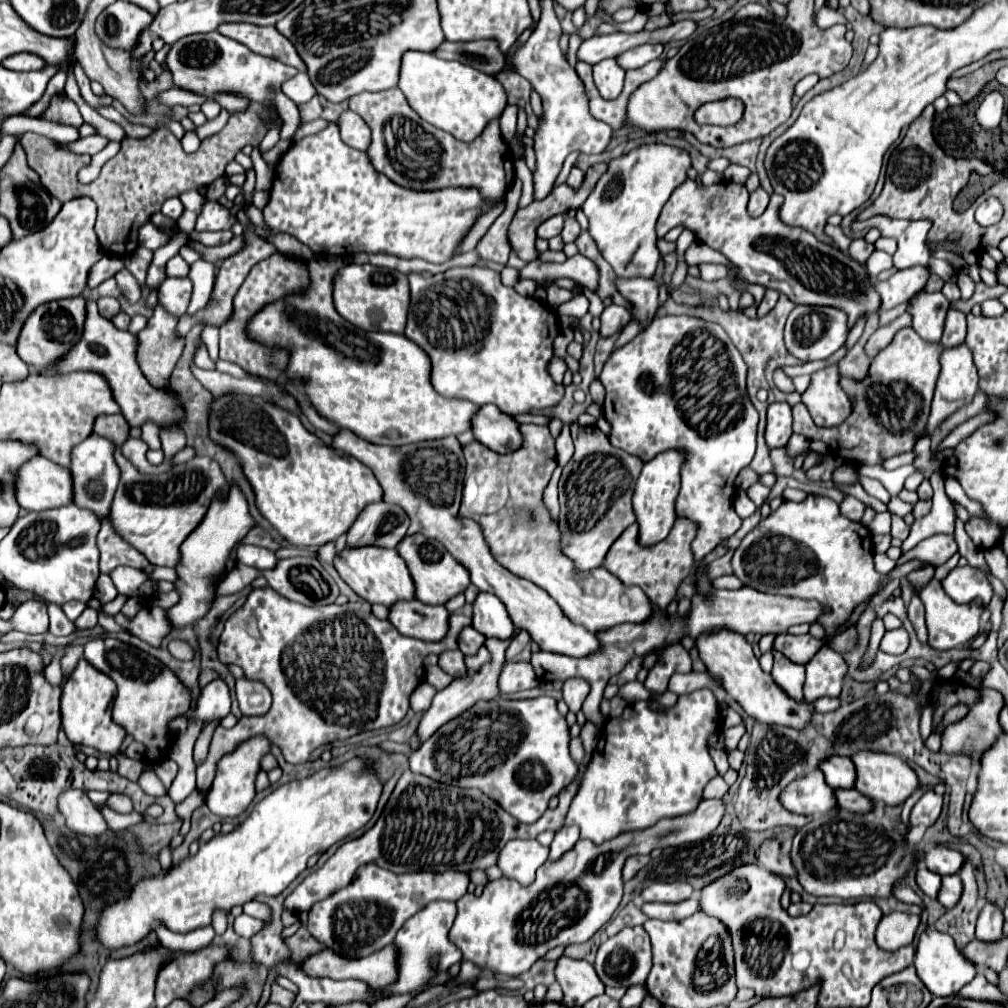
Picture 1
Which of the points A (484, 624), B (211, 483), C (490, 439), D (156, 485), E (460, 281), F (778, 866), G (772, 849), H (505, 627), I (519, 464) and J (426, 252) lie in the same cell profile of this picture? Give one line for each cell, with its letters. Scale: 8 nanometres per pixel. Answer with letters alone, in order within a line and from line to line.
A H
B D
C
E
F G
I
J

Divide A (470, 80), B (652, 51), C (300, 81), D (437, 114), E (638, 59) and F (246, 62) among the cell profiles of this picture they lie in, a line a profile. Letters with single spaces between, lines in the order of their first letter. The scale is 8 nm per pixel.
A D
B E
C
F

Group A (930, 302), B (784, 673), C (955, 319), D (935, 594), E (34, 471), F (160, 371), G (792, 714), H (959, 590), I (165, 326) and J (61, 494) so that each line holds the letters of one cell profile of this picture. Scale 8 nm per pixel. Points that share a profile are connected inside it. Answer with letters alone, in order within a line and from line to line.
A
B
C
D
E J
F I
G
H

